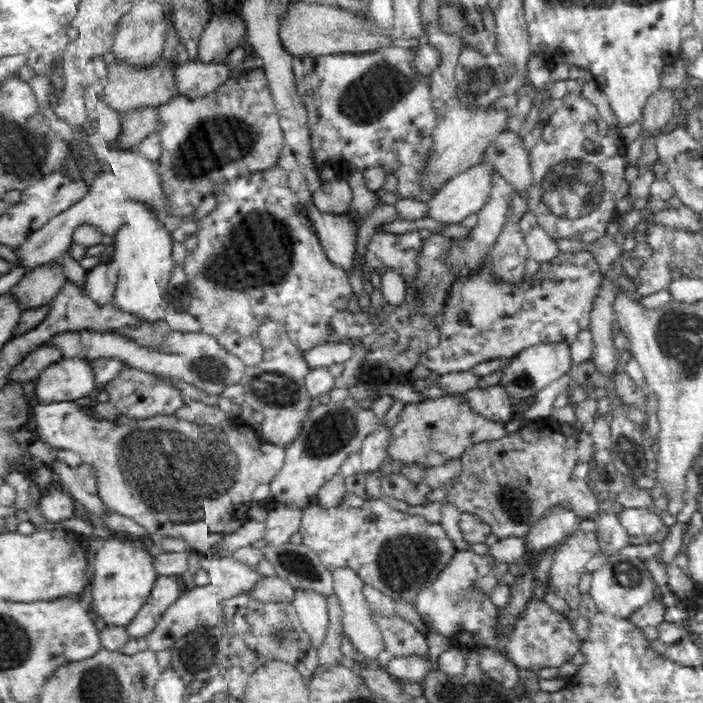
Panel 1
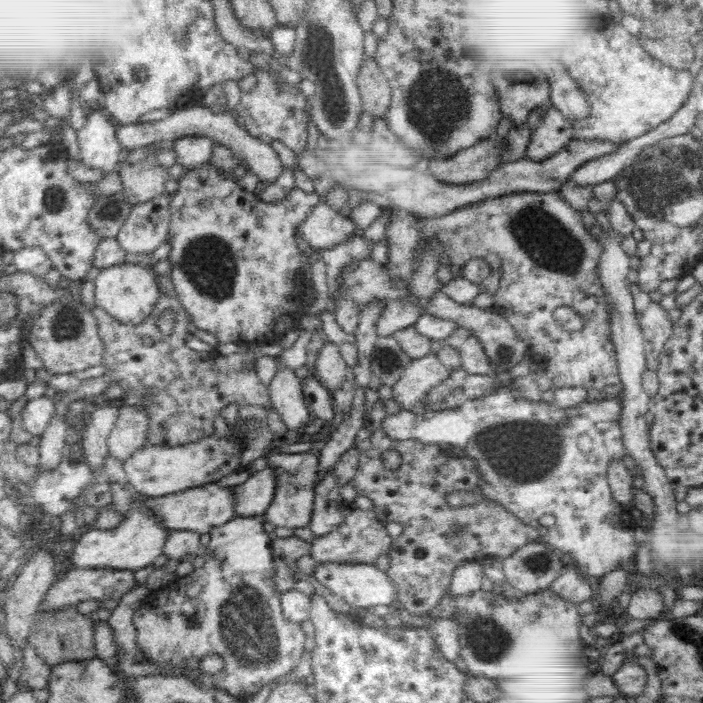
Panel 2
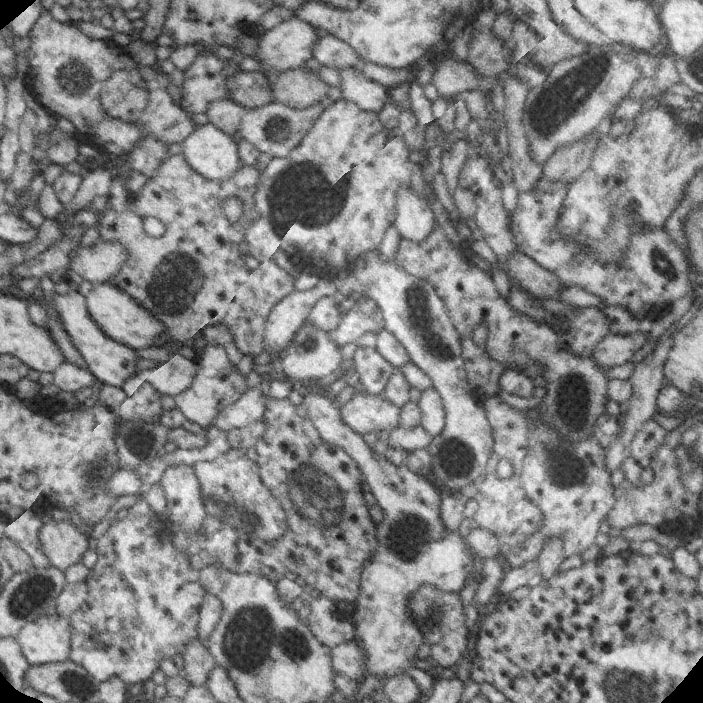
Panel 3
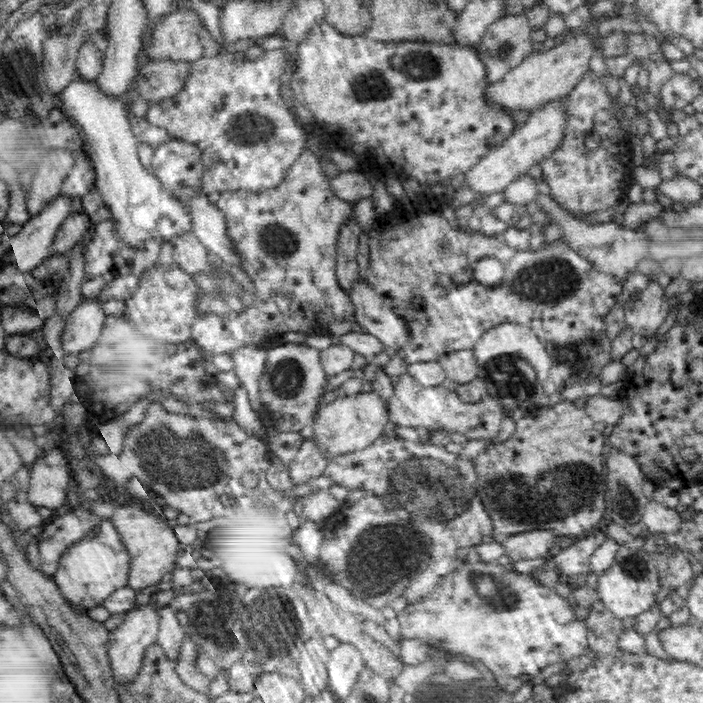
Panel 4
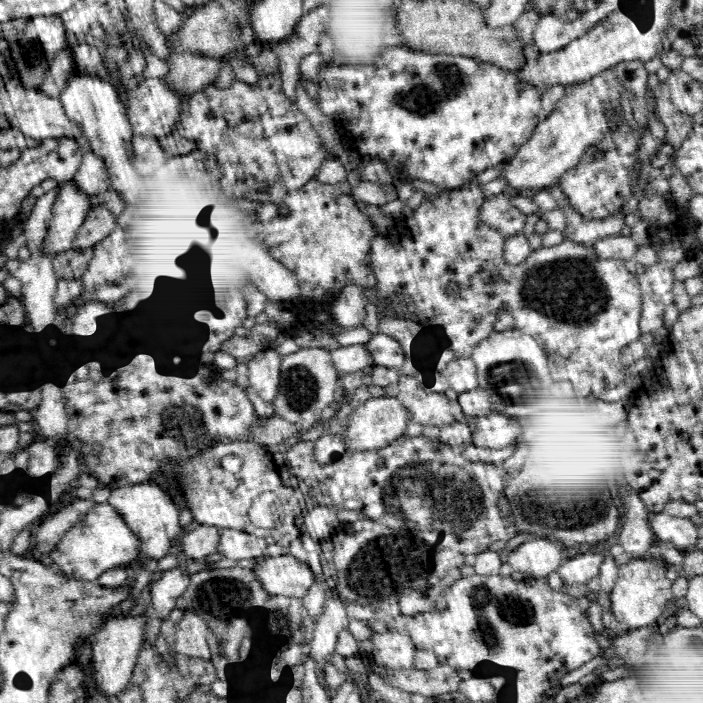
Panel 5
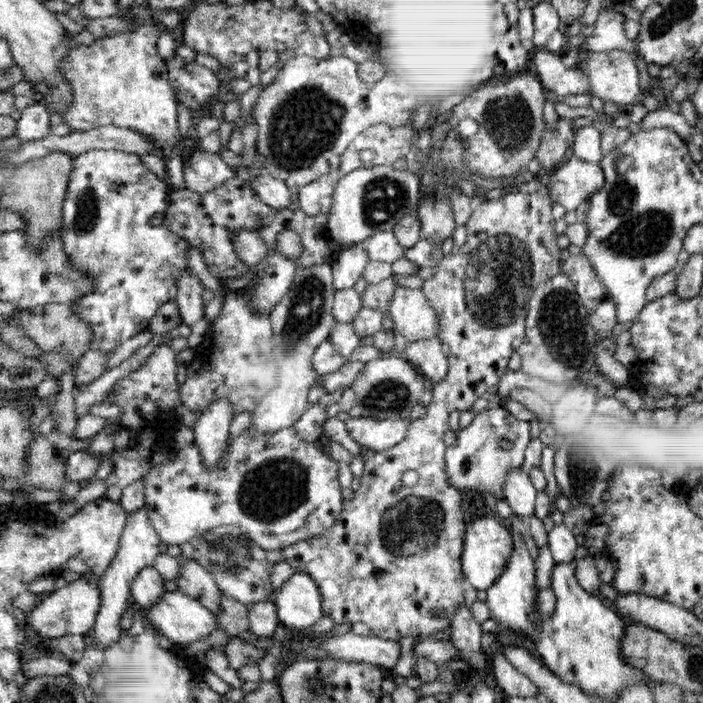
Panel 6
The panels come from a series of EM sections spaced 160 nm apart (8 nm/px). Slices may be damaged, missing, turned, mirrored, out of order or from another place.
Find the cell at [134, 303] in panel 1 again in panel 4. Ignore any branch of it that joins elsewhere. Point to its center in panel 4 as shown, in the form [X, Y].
[142, 212]

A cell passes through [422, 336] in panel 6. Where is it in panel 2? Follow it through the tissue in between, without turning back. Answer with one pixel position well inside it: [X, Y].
[421, 375]

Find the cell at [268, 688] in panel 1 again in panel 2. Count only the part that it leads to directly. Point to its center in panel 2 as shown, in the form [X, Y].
[287, 702]

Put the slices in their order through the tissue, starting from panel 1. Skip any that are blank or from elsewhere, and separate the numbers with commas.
1, 4, 5, 6, 3, 2

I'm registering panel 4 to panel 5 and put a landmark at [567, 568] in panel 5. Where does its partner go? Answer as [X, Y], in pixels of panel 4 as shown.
[561, 557]

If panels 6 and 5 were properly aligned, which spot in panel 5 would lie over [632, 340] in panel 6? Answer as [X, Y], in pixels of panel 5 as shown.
[379, 631]

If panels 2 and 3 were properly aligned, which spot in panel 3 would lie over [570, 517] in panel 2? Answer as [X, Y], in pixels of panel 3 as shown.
[394, 615]

